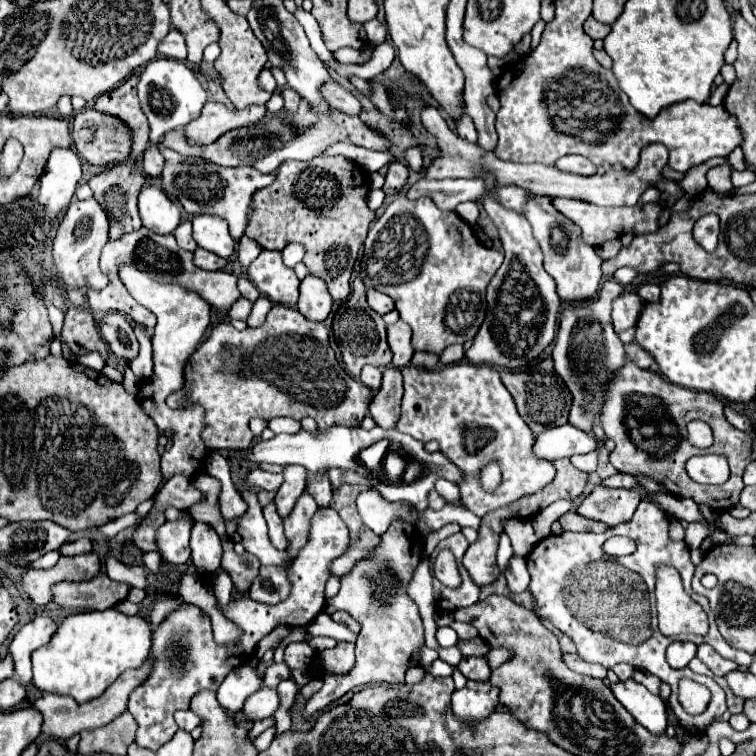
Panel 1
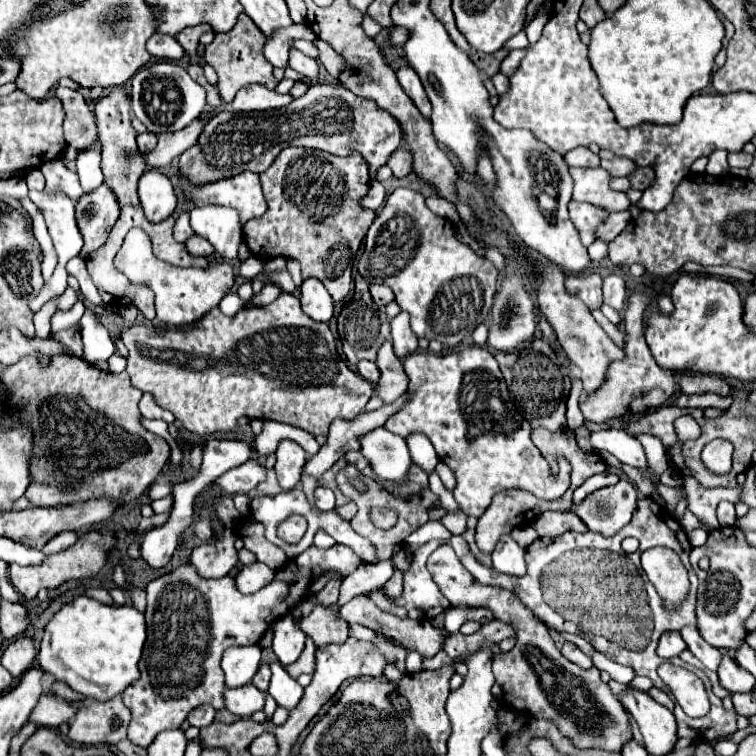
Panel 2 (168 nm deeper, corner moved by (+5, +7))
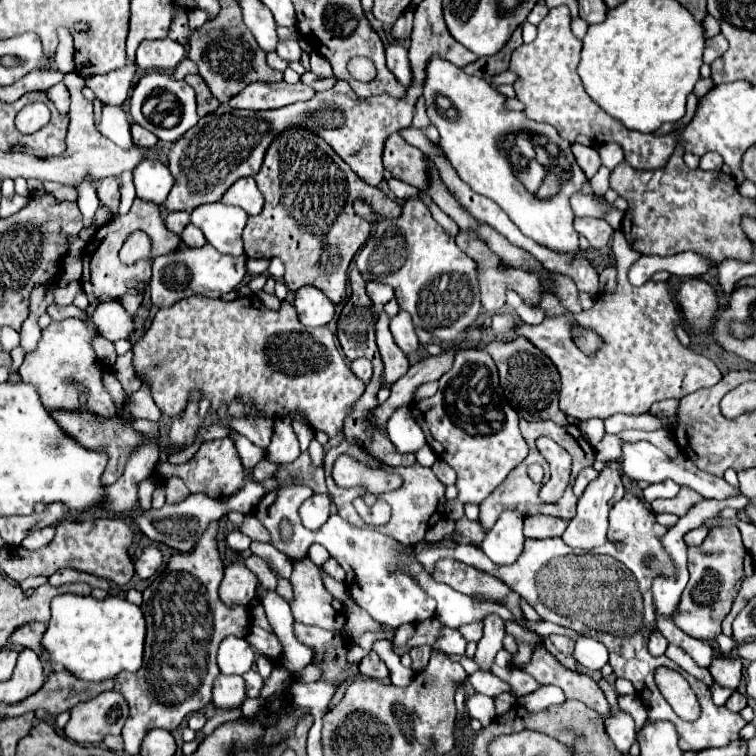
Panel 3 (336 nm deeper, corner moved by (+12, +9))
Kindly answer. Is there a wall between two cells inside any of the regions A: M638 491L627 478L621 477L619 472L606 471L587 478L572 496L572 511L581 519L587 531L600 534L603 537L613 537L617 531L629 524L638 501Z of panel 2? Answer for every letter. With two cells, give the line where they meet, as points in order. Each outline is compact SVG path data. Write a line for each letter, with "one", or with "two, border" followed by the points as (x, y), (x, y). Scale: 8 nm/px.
A: two, border (621, 478), (613, 484), (592, 491), (574, 507)

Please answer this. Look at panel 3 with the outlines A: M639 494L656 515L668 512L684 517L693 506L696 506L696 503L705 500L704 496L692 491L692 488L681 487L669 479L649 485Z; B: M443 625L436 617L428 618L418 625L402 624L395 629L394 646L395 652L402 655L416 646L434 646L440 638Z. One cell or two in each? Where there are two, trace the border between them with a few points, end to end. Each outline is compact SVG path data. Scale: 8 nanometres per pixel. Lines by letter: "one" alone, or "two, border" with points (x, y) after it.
A: two, border (681, 487), (673, 497), (657, 497), (649, 504)
B: two, border (416, 626), (412, 636), (402, 646), (395, 647)

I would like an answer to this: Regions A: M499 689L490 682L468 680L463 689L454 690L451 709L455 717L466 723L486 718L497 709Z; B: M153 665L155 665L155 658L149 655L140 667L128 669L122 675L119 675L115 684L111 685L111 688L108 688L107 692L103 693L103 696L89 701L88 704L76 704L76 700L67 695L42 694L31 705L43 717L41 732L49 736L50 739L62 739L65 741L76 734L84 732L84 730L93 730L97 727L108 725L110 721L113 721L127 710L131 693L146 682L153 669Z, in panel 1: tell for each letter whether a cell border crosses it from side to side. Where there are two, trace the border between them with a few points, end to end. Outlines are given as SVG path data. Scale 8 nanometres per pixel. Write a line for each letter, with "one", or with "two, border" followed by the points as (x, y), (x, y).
A: one
B: one

